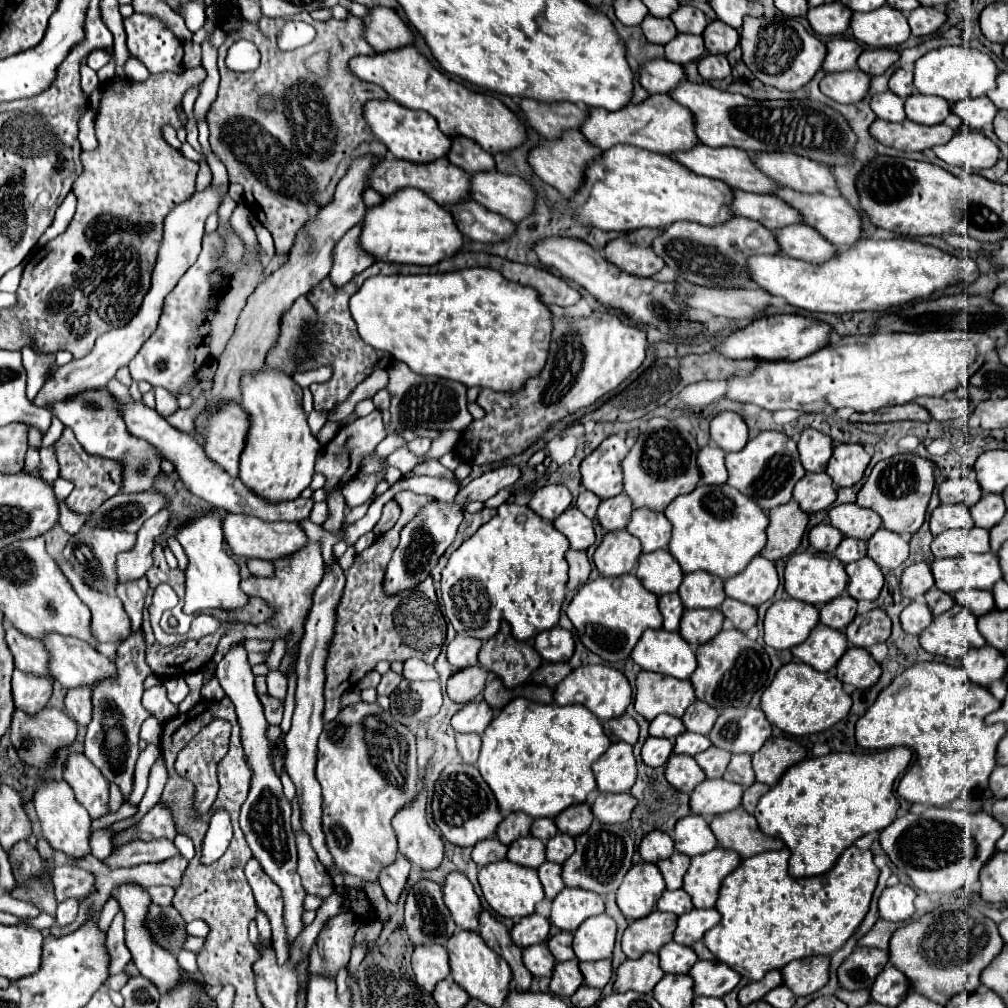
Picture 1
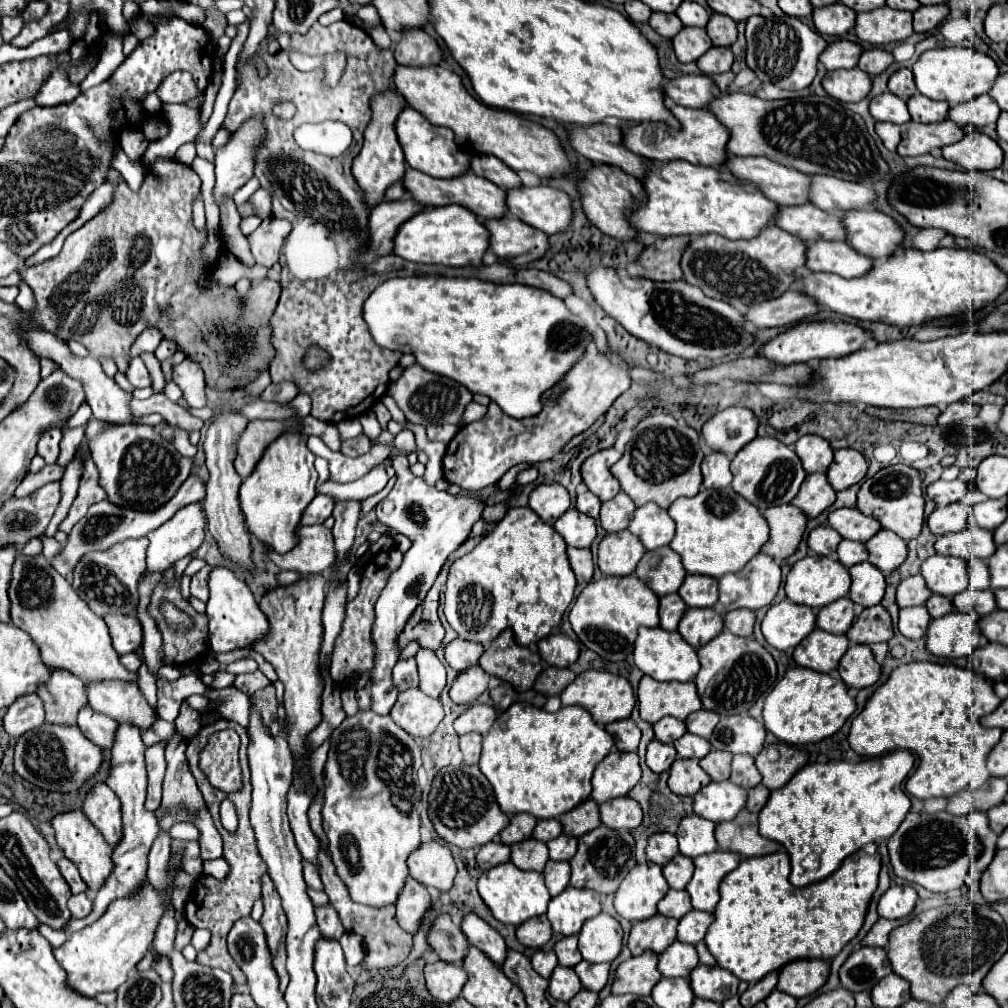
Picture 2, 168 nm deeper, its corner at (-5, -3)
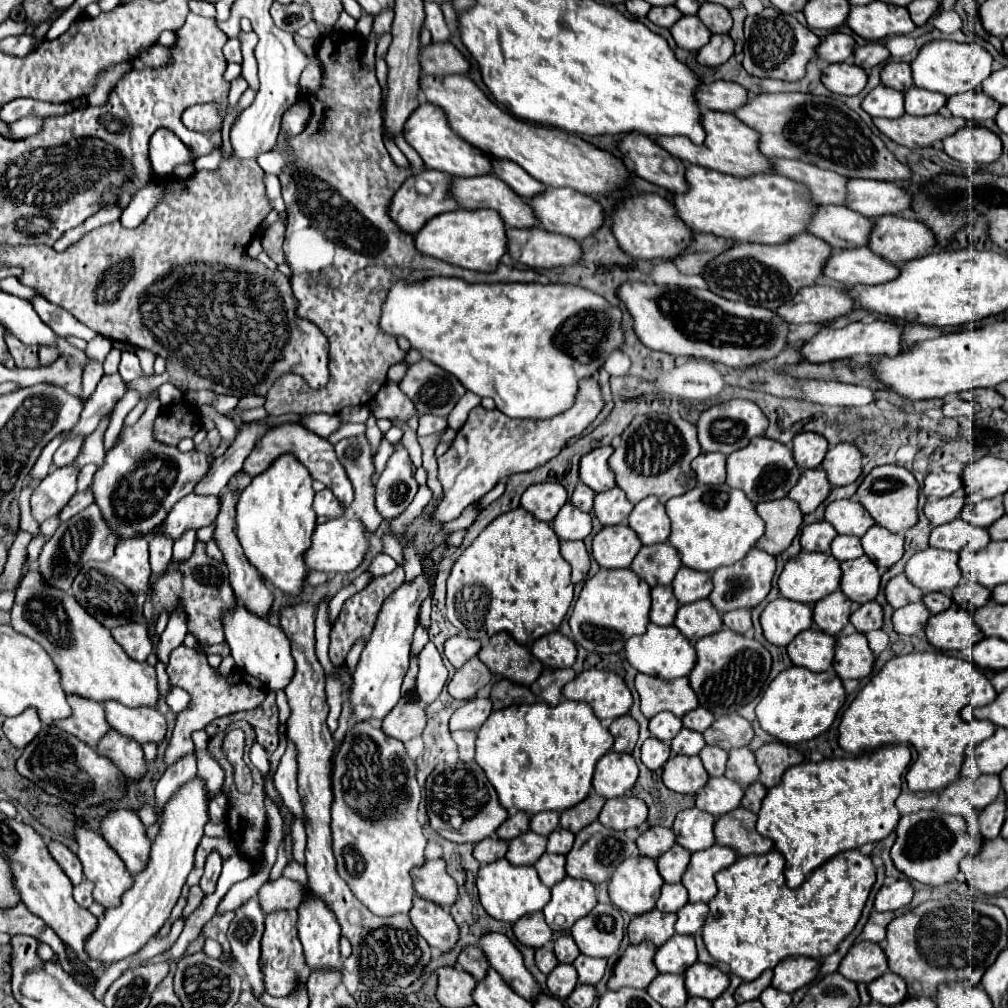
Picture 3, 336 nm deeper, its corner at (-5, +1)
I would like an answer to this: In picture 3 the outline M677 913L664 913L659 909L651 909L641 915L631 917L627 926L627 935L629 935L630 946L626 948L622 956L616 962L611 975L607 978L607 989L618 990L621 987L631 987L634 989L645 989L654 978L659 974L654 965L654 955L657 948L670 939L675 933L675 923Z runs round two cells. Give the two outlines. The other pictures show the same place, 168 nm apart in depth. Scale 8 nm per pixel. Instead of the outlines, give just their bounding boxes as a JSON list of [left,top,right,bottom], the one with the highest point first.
[[627,909,677,948],[607,941,659,990]]

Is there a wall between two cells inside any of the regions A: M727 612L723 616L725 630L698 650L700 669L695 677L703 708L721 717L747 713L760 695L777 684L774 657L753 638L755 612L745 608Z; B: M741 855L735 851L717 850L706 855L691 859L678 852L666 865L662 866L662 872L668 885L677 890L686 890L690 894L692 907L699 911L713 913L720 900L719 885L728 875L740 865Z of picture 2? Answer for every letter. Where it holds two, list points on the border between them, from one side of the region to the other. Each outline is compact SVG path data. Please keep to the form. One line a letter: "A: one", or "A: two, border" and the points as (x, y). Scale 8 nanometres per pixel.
A: two, border (725, 630), (740, 636), (752, 637)
B: two, border (693, 859), (694, 870), (690, 880), (685, 885), (685, 889)

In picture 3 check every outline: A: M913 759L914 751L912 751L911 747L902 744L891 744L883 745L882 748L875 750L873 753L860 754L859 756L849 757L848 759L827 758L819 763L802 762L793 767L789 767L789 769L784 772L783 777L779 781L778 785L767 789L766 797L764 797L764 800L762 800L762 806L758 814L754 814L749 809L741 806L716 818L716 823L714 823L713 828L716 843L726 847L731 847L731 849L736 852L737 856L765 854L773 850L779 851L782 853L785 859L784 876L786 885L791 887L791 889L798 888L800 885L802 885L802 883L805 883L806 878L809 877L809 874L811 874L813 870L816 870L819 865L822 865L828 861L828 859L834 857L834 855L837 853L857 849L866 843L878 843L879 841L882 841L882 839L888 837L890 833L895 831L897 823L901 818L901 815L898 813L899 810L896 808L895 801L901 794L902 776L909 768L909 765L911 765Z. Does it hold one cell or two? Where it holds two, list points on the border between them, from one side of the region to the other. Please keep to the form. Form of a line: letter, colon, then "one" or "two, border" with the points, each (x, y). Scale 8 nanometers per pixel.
A: two, border (757, 814), (755, 828), (773, 842), (775, 849)

